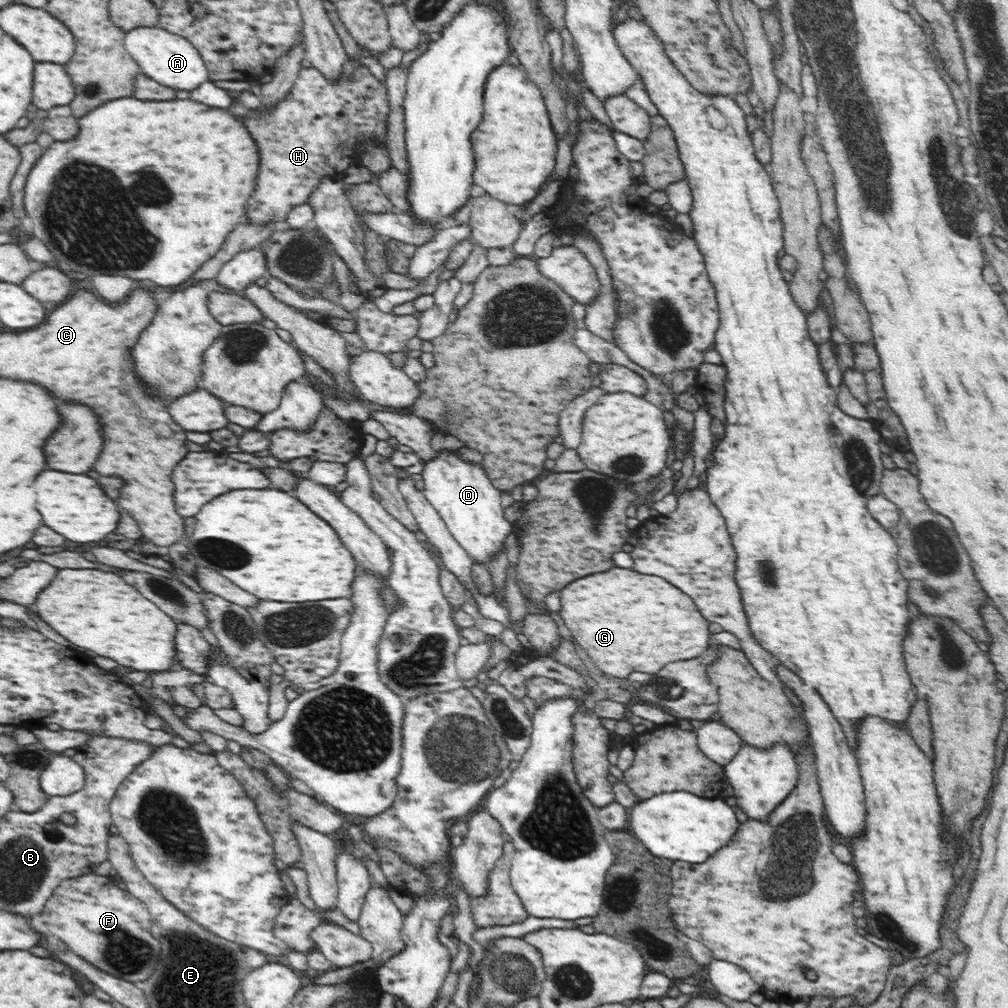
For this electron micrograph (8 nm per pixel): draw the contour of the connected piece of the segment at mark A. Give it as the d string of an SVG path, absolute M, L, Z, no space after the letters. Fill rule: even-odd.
M160 26L138 27L125 32L124 47L144 70L143 74L168 88L194 90L203 82L210 80L207 66L199 51L186 38L168 32Z

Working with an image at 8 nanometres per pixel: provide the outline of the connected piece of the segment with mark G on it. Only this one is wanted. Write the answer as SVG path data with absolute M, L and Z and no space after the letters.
M610 568L569 582L558 594L561 602L559 614L571 635L584 648L594 666L611 677L628 678L628 674L636 670L656 674L668 662L700 656L712 641L708 629L710 621L698 612L692 598L658 576L644 576L626 568Z

